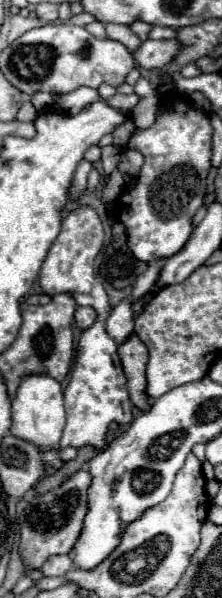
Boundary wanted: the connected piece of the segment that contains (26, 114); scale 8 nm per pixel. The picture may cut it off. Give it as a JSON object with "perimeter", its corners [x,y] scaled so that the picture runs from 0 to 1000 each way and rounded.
{"perimeter":[[[117,167],[117,171],[99,174],[99,181],[90,181],[90,187],[81,187],[72,197],[99,201],[99,204],[144,204],[162,194],[171,194],[171,184],[162,184],[162,181]]]}

